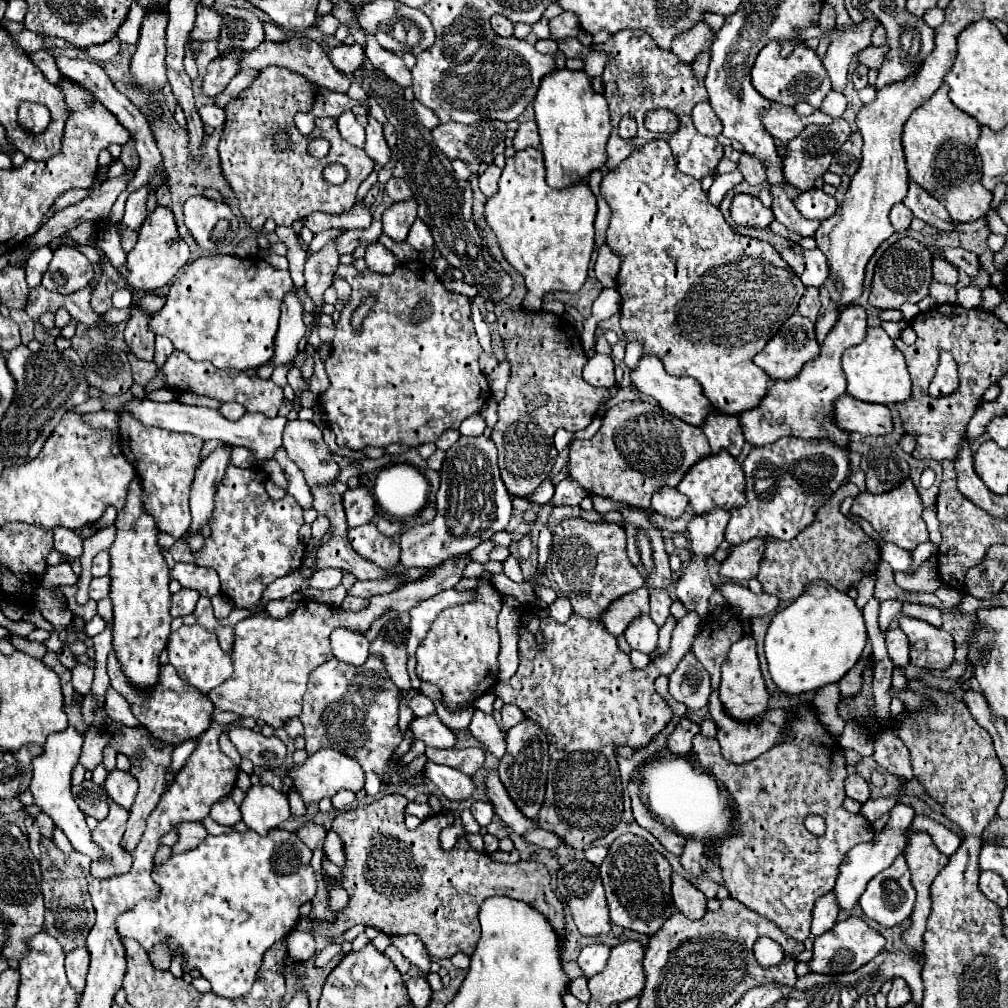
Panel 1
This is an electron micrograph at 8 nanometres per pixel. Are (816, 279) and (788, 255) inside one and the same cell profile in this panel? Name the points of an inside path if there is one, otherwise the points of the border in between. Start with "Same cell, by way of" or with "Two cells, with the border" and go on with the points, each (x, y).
Two cells, with the border (790, 247), (796, 254), (803, 256), (805, 259), (805, 273), (803, 273), (800, 277)

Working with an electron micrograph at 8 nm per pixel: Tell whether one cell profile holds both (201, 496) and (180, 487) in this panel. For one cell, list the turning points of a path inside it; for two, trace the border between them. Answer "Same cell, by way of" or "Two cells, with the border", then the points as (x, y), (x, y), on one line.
Two cells, with the border (181, 540), (192, 523), (192, 513), (190, 510), (192, 482), (203, 459)

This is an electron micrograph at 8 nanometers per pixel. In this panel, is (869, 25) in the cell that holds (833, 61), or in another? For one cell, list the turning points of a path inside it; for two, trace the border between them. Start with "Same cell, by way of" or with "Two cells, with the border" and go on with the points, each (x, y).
Same cell, by way of (849, 37)

